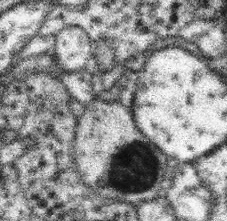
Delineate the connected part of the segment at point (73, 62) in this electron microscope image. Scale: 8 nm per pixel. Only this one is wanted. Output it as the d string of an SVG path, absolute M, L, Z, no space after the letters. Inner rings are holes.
M68 25L55 35L54 58L68 72L84 70L92 56L89 35L78 25Z

